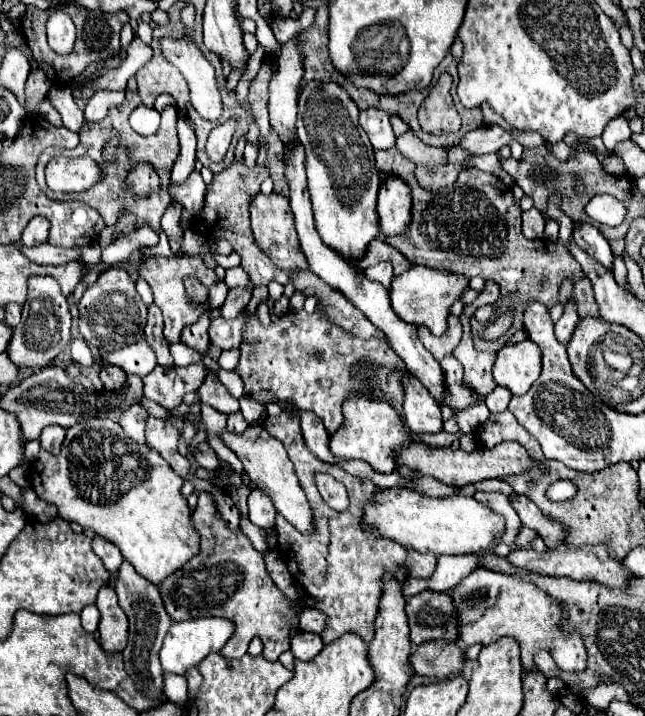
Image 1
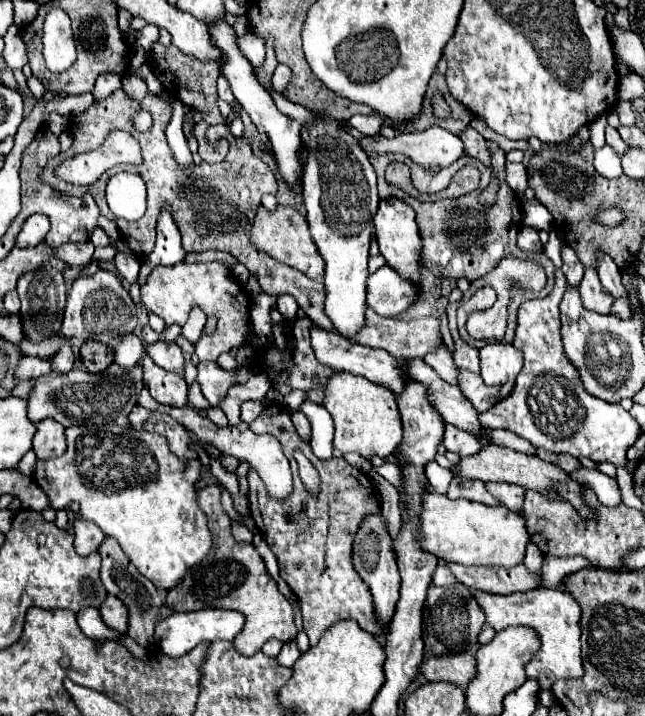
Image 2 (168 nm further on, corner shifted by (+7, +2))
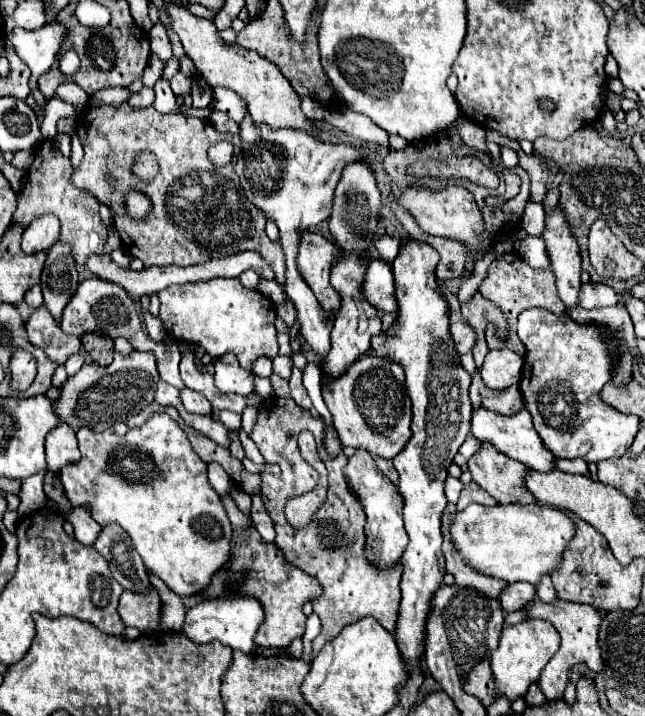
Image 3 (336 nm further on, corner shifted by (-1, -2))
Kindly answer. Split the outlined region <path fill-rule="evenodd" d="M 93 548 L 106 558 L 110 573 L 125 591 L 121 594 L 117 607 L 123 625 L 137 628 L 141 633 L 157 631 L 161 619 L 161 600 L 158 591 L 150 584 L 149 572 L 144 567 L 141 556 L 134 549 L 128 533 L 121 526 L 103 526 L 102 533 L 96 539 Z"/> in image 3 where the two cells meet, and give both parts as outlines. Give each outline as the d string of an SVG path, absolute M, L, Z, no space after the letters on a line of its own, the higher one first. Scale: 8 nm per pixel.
M103 526L93 548L106 558L110 573L124 591L145 593L153 588L141 556L121 526Z
M154 587L145 593L123 592L117 609L125 627L132 626L141 633L151 633L159 629L161 600Z

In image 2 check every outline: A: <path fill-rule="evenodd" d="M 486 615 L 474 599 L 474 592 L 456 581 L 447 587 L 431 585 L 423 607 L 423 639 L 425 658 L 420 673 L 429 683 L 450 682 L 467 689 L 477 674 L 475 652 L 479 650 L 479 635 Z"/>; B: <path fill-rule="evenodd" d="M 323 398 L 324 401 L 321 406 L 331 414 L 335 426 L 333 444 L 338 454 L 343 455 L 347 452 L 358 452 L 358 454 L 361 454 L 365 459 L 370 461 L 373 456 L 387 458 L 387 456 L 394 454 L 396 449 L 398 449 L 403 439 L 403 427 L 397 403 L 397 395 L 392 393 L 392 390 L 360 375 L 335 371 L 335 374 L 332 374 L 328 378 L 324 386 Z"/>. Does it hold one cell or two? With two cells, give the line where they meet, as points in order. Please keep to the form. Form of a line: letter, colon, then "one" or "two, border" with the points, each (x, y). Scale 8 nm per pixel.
A: two, border (425, 653), (444, 655), (468, 651), (474, 655)
B: one

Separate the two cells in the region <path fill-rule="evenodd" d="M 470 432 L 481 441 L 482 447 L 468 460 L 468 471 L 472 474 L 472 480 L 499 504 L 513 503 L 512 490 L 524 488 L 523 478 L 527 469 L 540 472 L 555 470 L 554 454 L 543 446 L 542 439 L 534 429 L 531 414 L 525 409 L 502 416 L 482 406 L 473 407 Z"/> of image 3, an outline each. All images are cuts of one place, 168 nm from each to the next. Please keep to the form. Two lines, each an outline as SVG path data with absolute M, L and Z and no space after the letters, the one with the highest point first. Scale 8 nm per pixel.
M482 406L473 407L470 432L472 436L481 442L489 443L501 454L524 463L527 469L532 468L540 472L555 470L554 454L549 453L549 450L543 446L542 439L534 429L531 414L525 409L516 410L510 416L502 416L502 414L493 413Z
M487 442L481 443L480 450L467 463L472 480L499 504L513 503L512 490L524 488L526 465L501 454Z

